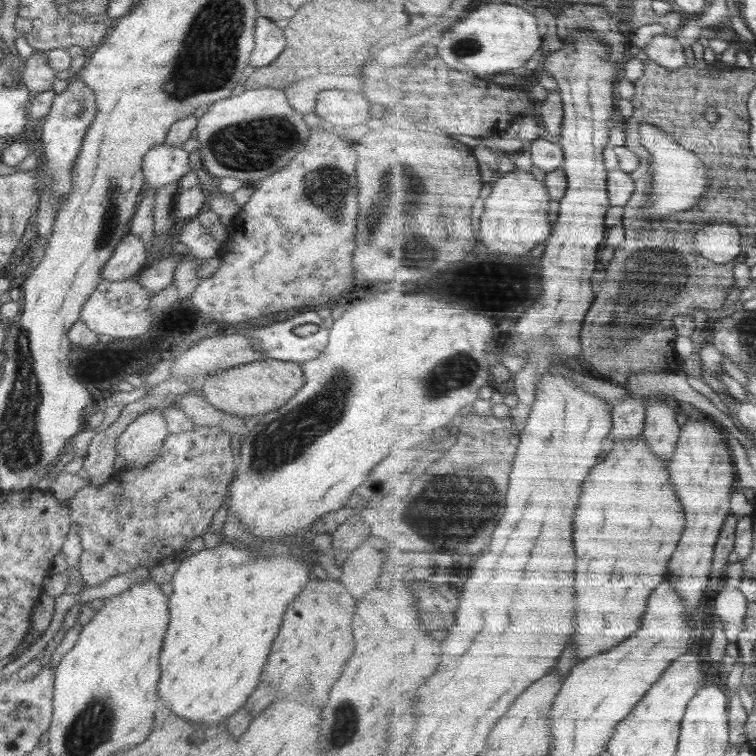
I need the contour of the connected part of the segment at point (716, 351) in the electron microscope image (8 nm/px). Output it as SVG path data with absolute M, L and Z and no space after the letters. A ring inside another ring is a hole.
M709 341L700 349L703 359L703 380L718 394L725 394L728 401L737 402L728 393L728 386L724 384L722 380L722 374L724 371L724 355L722 350L718 348L718 345Z

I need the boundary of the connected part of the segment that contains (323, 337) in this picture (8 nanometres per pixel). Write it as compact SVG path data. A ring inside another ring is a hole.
M304 312L300 316L262 326L244 335L256 343L264 358L301 364L318 358L318 352L326 348L329 336L328 328L324 328L324 322L316 312ZM300 324L320 324L320 332L297 336L292 330Z

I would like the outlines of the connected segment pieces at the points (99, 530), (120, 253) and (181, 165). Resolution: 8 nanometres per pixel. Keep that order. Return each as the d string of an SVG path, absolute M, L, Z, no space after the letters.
M196 426L188 431L168 434L160 455L149 464L116 473L98 490L88 481L67 502L71 524L76 524L83 552L79 570L87 586L102 585L111 577L135 570L138 566L152 568L168 556L179 555L186 543L200 538L223 506L229 484L235 479L234 456L230 452L232 433L222 426Z
M128 233L116 246L106 265L102 267L102 280L118 282L138 276L143 270L146 258L144 244L136 236Z
M166 143L150 149L142 161L146 186L159 189L172 182L180 182L190 172L188 155L189 152L182 147Z

